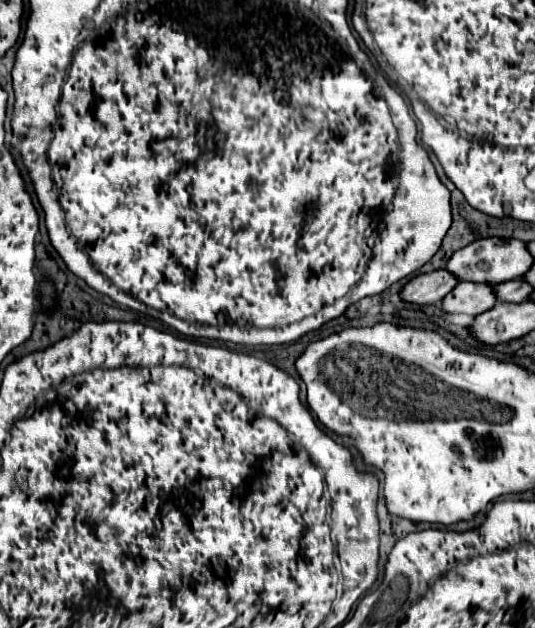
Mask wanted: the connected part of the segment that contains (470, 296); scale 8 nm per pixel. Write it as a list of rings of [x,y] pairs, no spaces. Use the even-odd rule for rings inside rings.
[[[457,283],[451,293],[447,293],[441,301],[443,313],[465,313],[479,315],[491,309],[495,297],[491,297],[491,287],[479,287],[479,283]]]

